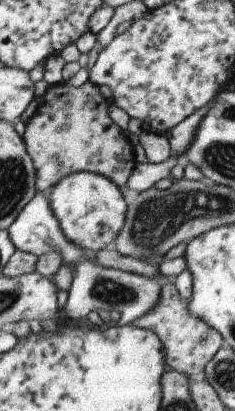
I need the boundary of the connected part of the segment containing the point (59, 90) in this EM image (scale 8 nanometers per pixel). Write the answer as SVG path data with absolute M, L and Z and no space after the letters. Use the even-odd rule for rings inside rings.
M88 80L79 87L66 85L64 81L49 86L42 95L41 105L36 107L35 113L24 123L21 135L25 151L31 159L35 170L34 187L49 199L49 189L65 175L75 171L89 171L95 175L106 177L117 187L125 185L136 164L133 157L133 146L125 140L121 129L111 120L107 113L105 99L99 93L98 86Z

